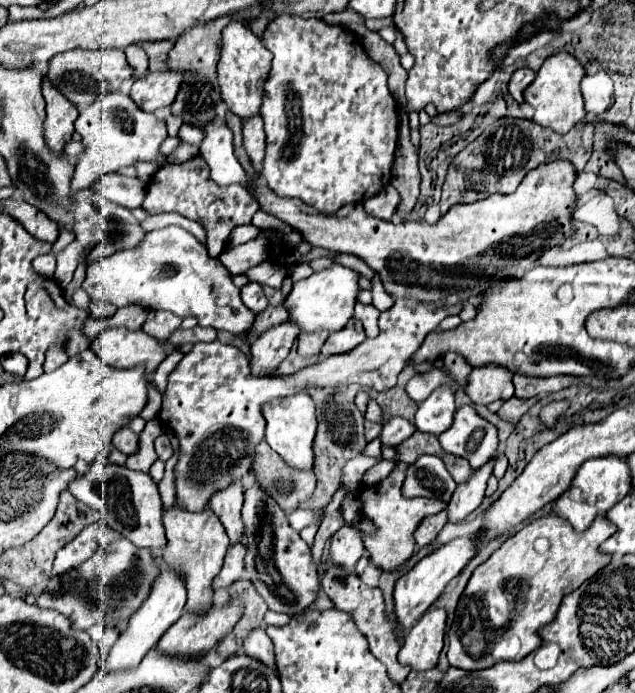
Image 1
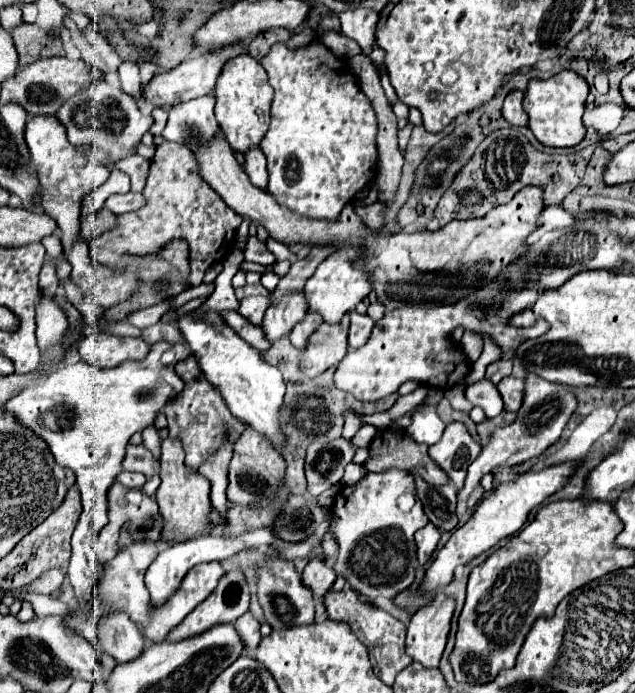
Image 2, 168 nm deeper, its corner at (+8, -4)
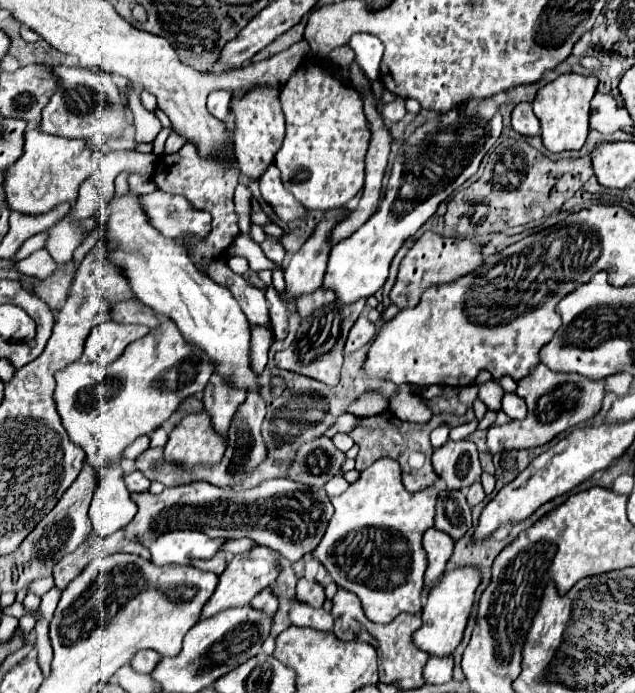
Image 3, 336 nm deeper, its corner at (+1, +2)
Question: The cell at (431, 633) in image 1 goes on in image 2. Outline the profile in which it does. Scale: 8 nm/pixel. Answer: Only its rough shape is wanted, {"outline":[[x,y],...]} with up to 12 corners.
{"outline":[[454,599],[414,613],[406,653],[438,667],[448,639]]}

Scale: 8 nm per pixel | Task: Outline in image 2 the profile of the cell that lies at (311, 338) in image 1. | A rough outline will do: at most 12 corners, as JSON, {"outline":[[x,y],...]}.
{"outline":[[320,315],[306,317],[290,333],[292,345],[304,351],[312,331],[322,323]]}

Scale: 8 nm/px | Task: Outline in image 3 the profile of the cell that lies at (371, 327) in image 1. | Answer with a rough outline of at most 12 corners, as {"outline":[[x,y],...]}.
{"outline":[[365,315],[349,333],[345,351],[357,351],[375,335],[375,325]]}

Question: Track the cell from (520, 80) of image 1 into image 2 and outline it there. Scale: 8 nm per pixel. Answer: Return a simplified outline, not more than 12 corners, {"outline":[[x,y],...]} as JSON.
{"outline":[[512,89],[502,107],[502,115],[512,125],[526,125],[522,109],[524,93]]}

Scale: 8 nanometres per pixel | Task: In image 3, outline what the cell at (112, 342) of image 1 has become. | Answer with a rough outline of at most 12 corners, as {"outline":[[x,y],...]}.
{"outline":[[107,319],[93,327],[83,359],[101,365],[145,337],[145,325]]}

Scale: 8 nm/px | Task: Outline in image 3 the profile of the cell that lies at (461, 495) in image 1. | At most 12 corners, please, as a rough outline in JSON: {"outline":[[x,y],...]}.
{"outline":[[537,365],[515,391],[523,421],[487,431],[491,453],[531,449],[599,413],[605,385]]}

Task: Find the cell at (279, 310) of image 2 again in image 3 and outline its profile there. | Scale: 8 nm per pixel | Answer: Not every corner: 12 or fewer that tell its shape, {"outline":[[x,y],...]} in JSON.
{"outline":[[327,215],[285,269],[283,301],[313,293],[341,221]]}

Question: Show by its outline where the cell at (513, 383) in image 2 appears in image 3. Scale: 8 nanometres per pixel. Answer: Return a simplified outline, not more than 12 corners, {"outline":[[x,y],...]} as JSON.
{"outline":[[505,393],[501,411],[523,419],[527,405],[517,393]]}

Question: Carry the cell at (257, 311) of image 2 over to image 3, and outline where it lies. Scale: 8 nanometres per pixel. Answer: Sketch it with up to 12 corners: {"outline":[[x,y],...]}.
{"outline":[[267,287],[275,339],[287,337],[287,307],[273,287]]}

